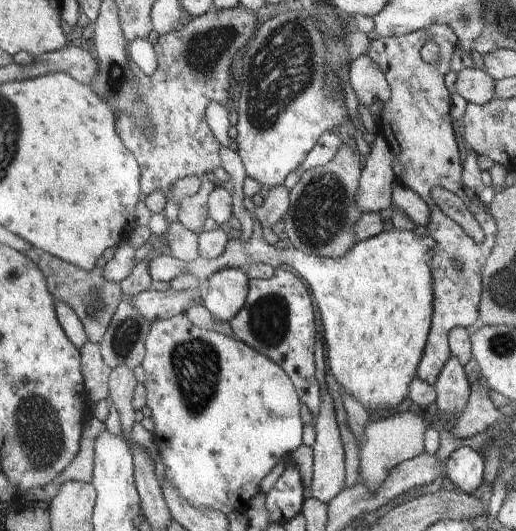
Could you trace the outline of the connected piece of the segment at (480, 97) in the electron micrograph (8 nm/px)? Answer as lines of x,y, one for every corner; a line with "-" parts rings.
465,67
457,74
455,91
465,101
477,105
486,104
496,97
494,79
485,70
475,67

